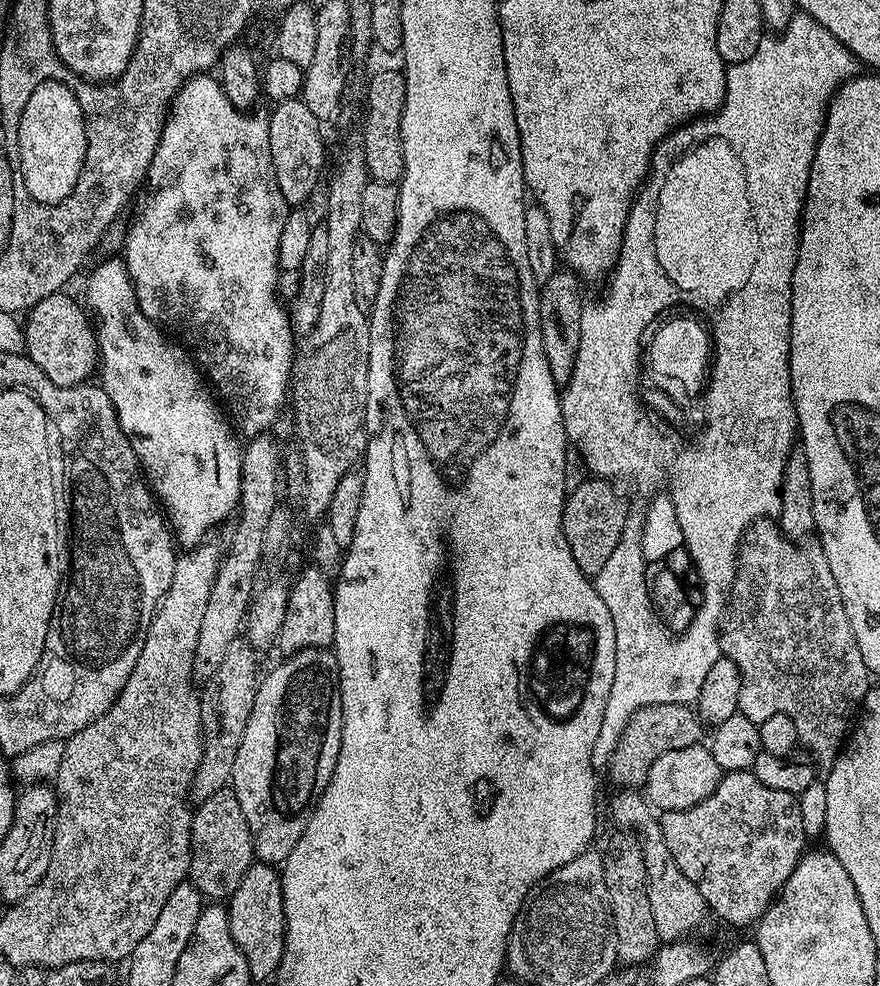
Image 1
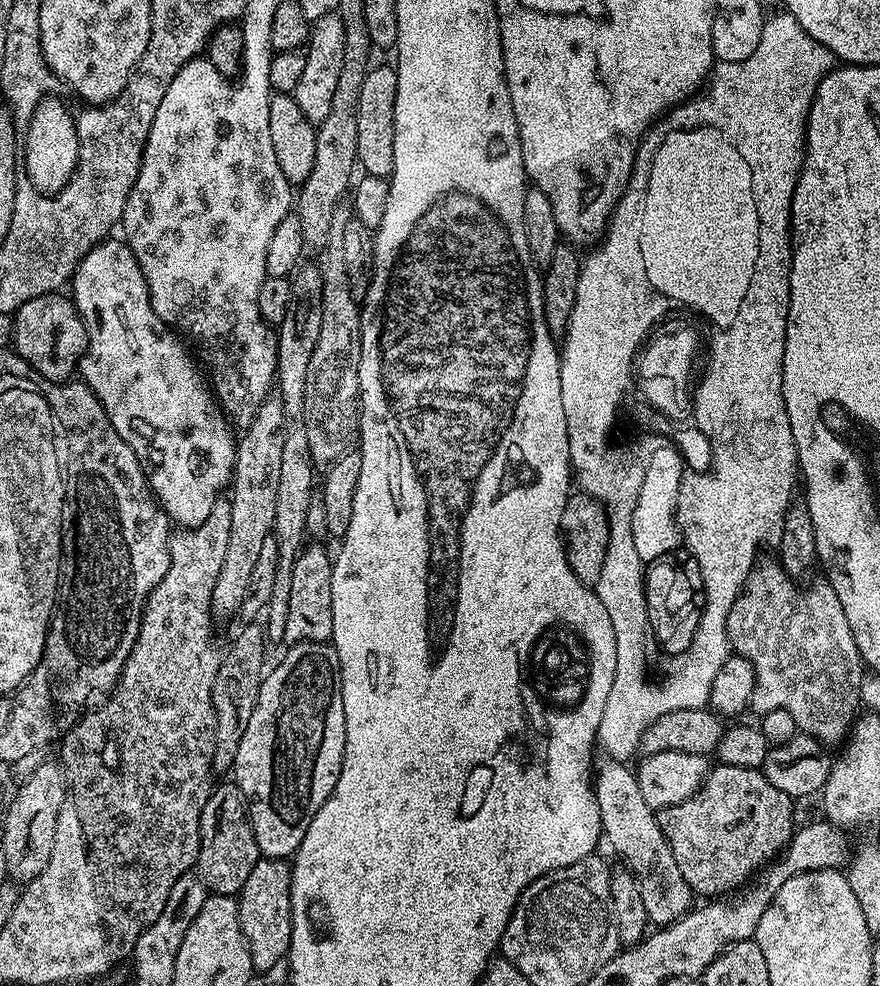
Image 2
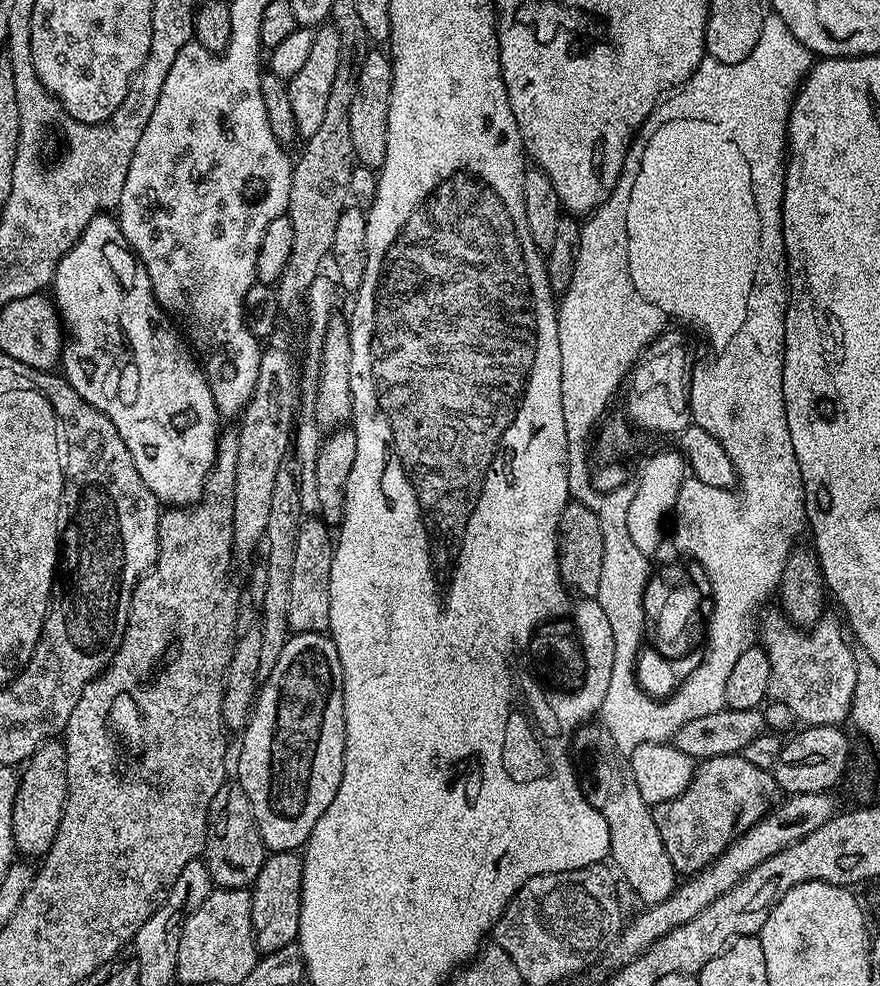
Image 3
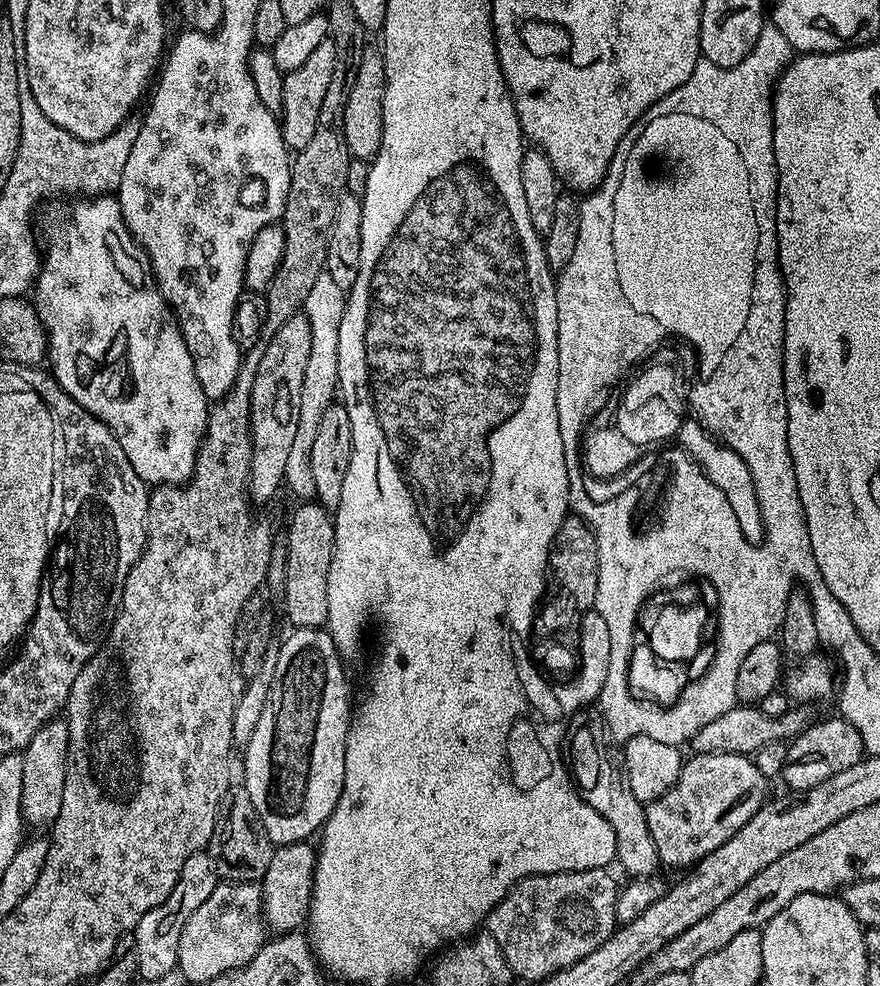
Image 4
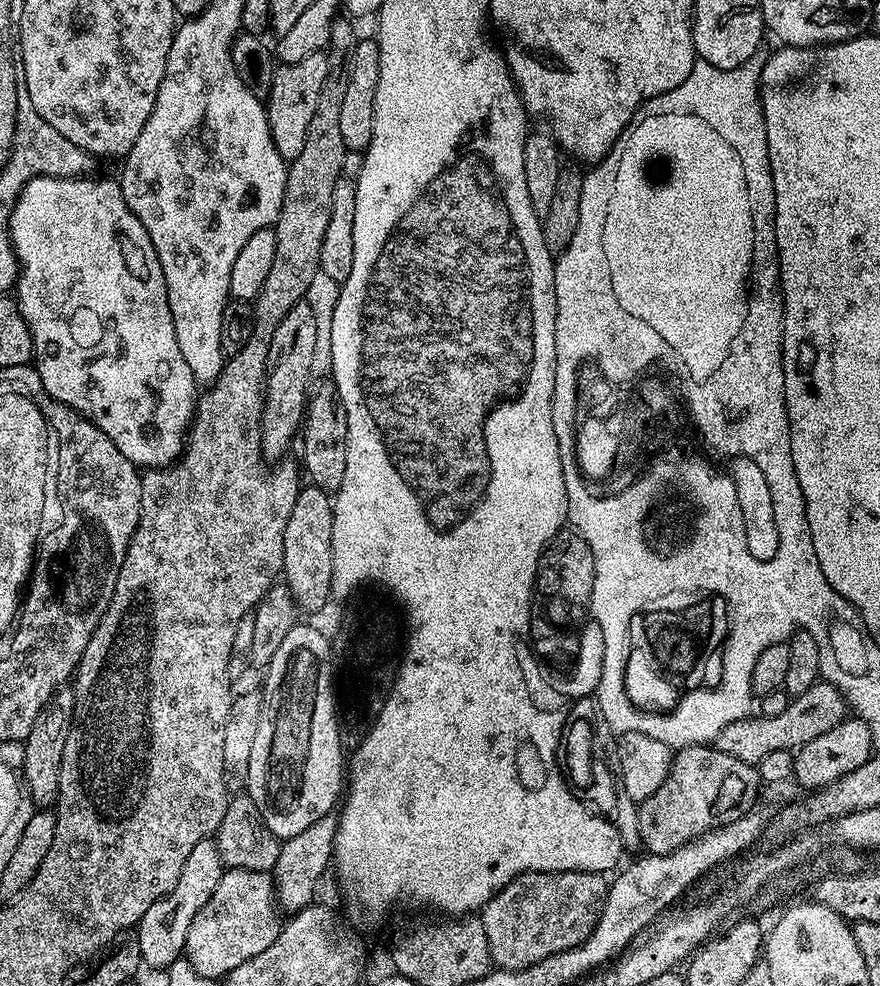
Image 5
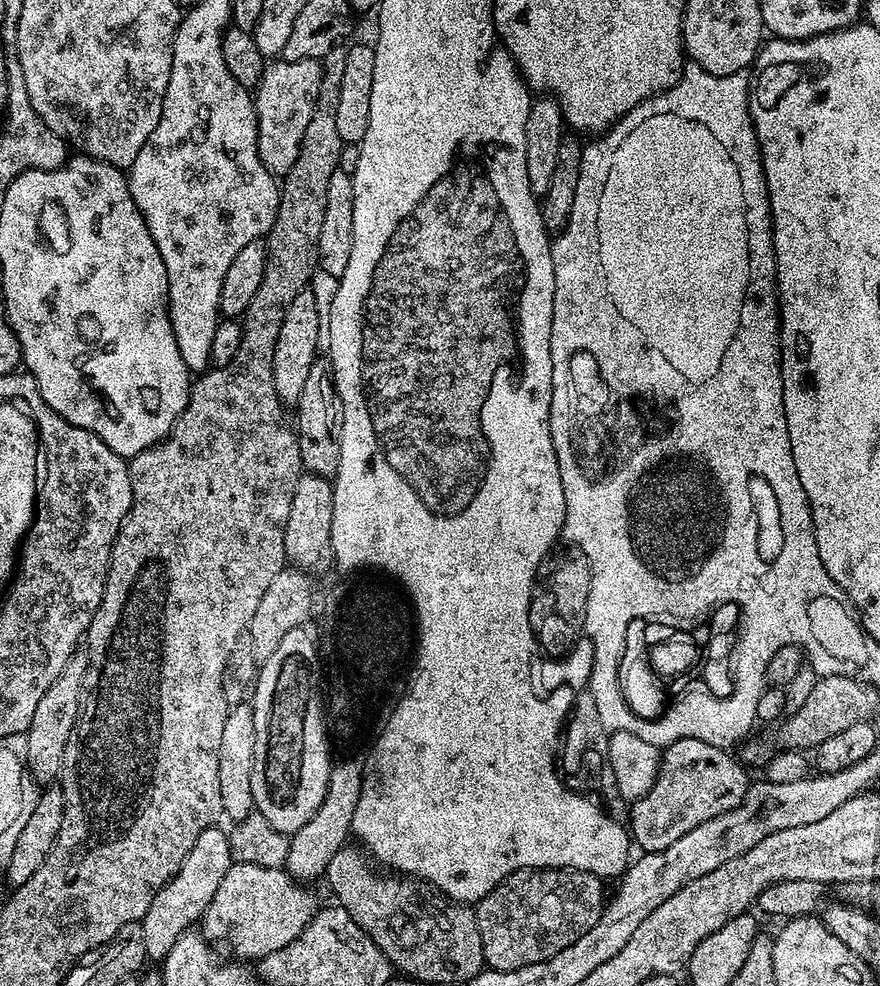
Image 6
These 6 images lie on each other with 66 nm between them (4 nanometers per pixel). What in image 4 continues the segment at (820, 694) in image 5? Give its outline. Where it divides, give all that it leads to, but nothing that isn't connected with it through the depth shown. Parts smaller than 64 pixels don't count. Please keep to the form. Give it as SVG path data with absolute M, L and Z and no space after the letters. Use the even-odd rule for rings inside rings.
M737 706L726 710L722 718L714 718L714 722L708 722L694 734L690 741L690 748L693 753L701 752L702 754L738 754L739 756L751 757L753 754L760 752L762 746L770 742L779 740L788 742L807 730L810 717L809 709L804 706L789 707L786 714L781 716L767 716L762 714L758 706Z

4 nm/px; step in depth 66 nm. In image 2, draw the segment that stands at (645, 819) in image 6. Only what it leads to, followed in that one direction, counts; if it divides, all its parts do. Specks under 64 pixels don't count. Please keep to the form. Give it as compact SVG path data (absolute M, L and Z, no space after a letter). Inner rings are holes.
M717 763L709 771L702 786L686 802L666 806L656 812L656 821L670 846L674 850L674 862L682 870L682 878L700 898L724 898L743 889L761 868L776 859L792 840L793 797L782 794L764 777L759 768L743 768Z

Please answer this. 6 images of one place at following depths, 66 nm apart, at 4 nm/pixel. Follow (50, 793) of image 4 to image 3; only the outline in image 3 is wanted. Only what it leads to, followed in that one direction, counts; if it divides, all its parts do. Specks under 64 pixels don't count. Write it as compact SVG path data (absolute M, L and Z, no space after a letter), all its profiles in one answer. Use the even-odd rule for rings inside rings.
M59 739L47 740L23 765L18 776L16 797L12 807L12 833L16 851L21 857L43 857L52 849L58 826L62 822L64 803L68 800L66 750Z

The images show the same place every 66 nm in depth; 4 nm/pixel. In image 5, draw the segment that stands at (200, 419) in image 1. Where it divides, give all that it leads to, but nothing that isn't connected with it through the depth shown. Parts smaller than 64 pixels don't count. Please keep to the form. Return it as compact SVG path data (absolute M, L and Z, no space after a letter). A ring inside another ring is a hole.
M35 176L20 191L20 195L16 197L16 205L12 211L12 217L8 220L8 234L12 238L12 250L16 254L16 263L20 269L14 285L14 299L20 308L20 313L24 316L24 321L28 323L28 329L32 335L32 355L34 357L34 367L37 374L42 378L42 386L50 395L58 402L62 402L66 406L70 406L76 412L80 412L90 422L94 422L94 426L98 426L98 430L102 430L102 434L106 434L106 438L110 438L110 442L114 442L114 446L118 446L121 454L132 464L139 466L141 469L150 468L166 468L176 463L180 458L181 452L184 451L188 429L192 423L192 418L196 414L196 401L198 399L198 385L194 374L190 374L190 366L186 366L186 358L182 358L182 350L178 350L178 338L174 330L174 318L170 314L170 306L168 305L168 295L166 294L166 282L162 274L162 266L158 262L158 254L154 250L154 242L150 238L150 234L146 230L146 226L142 226L142 222L138 222L138 218L130 210L130 206L126 206L124 195L120 189L119 183L115 179L112 180L88 180L92 178L77 178L74 176Z

